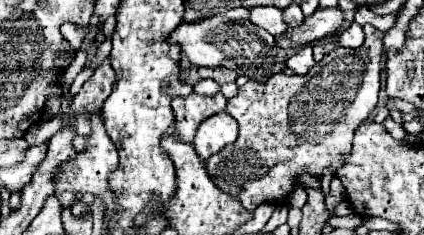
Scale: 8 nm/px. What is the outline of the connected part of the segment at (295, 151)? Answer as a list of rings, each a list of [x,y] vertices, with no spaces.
[[[364,25],[364,33],[366,41],[360,49],[336,47],[332,53],[324,55],[324,59],[316,63],[304,77],[288,77],[284,73],[276,73],[264,85],[248,81],[244,87],[240,87],[236,97],[228,99],[228,115],[232,115],[240,125],[238,139],[204,161],[210,179],[214,181],[214,185],[218,185],[218,189],[230,193],[232,197],[238,197],[244,209],[254,211],[260,203],[266,201],[282,203],[292,191],[292,187],[298,183],[296,175],[300,171],[320,177],[324,169],[336,171],[342,165],[344,155],[348,155],[352,149],[352,137],[356,127],[368,119],[368,115],[378,103],[384,33],[372,25]]]

